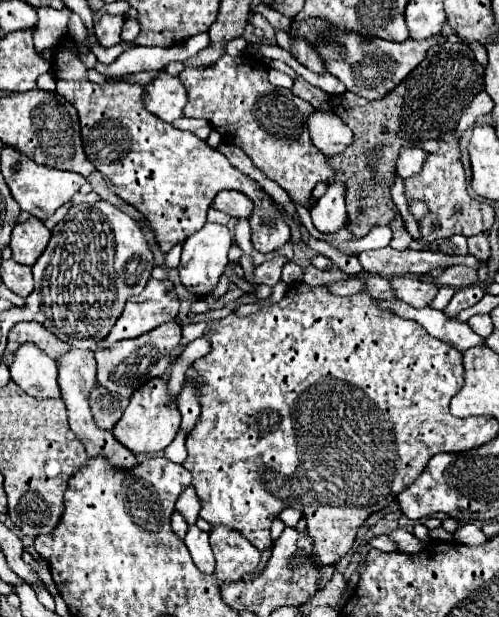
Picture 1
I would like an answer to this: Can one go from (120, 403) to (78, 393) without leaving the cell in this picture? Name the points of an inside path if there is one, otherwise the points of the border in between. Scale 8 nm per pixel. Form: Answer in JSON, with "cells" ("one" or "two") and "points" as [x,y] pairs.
{"cells":"two","points":[[97,384],[97,386],[92,388],[88,398],[91,413],[94,422],[101,429],[112,431]]}

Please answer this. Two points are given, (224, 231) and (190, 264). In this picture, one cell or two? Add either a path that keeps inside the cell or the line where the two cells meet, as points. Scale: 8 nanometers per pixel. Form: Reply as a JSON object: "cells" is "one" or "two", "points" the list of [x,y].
{"cells":"one","points":[[193,264]]}

